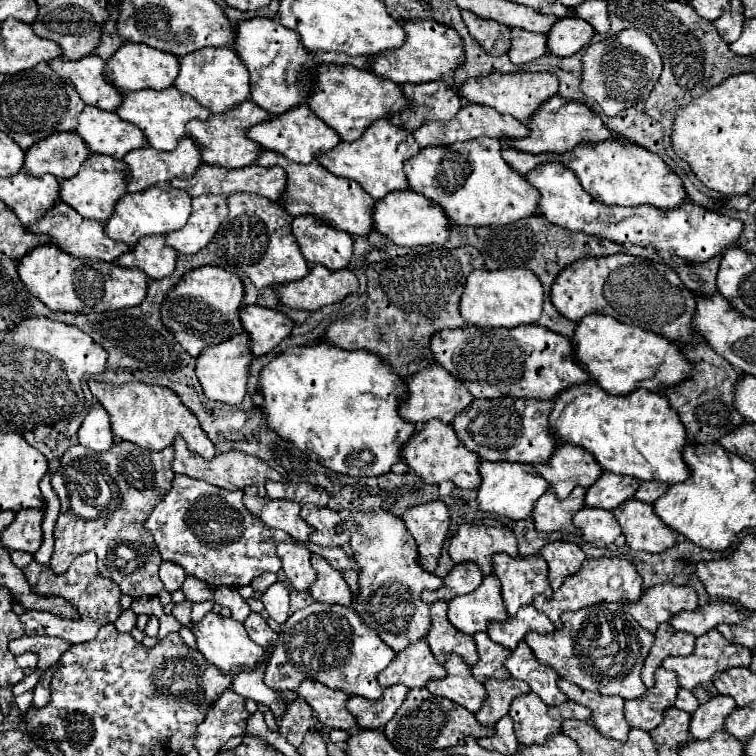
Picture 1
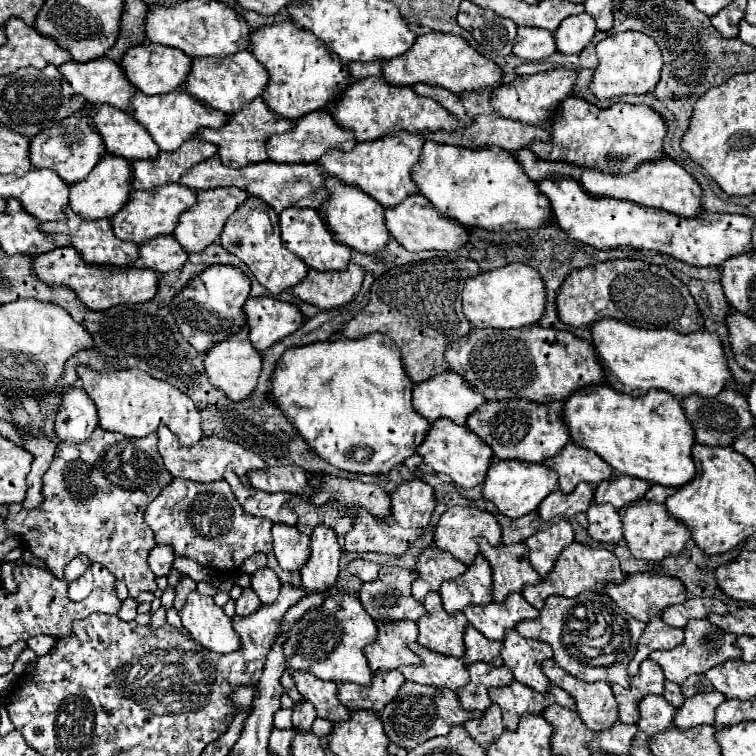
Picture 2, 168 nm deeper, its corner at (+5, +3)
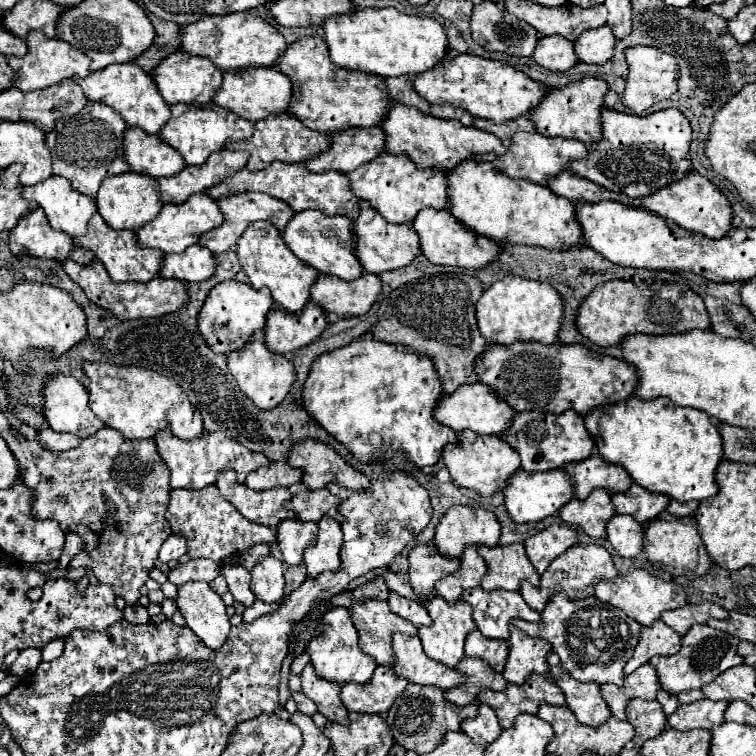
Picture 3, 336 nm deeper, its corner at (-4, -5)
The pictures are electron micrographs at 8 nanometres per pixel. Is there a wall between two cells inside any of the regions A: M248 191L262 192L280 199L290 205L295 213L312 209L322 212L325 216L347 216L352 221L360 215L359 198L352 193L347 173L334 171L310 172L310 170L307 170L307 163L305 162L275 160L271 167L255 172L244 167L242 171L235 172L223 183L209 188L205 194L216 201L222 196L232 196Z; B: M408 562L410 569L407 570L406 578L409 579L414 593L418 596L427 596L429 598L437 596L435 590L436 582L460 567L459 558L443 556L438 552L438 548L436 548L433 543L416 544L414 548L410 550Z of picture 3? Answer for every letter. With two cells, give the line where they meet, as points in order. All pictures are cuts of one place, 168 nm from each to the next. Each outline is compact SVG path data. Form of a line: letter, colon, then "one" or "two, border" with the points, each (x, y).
A: one
B: one

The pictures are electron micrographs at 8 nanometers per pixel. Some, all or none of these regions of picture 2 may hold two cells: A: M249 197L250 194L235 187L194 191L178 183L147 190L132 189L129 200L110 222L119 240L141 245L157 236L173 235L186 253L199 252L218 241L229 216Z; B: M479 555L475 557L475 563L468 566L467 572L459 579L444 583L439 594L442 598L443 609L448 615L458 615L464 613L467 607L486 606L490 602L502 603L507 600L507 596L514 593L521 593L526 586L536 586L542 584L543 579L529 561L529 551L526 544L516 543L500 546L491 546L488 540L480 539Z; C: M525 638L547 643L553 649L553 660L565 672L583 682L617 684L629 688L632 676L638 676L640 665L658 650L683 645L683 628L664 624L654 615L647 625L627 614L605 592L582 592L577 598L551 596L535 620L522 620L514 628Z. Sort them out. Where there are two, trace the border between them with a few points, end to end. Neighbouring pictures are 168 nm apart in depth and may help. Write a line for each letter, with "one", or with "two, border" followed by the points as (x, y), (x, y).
A: two, border (196, 191), (196, 200), (178, 217), (172, 234)
B: two, border (480, 552), (490, 565), (492, 571), (492, 598), (494, 600)
C: two, border (646, 625), (638, 638), (638, 646), (626, 667), (626, 671), (631, 676)

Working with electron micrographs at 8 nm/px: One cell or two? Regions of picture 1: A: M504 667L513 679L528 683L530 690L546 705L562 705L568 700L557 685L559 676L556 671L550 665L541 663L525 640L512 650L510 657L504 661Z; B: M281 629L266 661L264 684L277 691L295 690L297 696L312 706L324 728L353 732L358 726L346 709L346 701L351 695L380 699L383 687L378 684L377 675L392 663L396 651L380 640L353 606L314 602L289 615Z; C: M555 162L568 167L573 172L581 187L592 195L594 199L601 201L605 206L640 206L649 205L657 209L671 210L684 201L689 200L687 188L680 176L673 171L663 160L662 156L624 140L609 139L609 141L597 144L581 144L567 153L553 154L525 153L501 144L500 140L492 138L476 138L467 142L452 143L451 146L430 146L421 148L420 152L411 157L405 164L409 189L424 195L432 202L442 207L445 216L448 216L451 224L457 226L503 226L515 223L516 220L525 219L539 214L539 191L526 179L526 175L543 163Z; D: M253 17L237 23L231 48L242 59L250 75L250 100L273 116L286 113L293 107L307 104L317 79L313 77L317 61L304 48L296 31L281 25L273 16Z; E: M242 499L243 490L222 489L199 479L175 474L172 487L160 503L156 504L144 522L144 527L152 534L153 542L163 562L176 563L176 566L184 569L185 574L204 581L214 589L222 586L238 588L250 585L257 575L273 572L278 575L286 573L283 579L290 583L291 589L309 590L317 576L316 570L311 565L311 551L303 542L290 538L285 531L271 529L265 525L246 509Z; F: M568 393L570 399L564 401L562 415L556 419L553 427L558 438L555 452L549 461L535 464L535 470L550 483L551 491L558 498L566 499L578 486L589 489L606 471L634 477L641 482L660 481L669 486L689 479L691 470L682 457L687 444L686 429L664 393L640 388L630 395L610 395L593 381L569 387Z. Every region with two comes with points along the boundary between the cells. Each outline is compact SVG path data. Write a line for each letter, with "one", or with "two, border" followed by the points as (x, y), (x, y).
A: one
B: two, border (294, 689), (306, 678), (311, 678), (333, 689), (342, 690), (349, 695)
C: two, border (504, 145), (500, 149), (501, 157), (513, 169), (524, 176)
D: one
E: two, border (293, 540), (283, 540), (276, 546), (276, 555), (281, 563), (281, 572)
F: two, border (558, 441), (562, 440), (582, 446), (595, 457), (595, 460), (605, 471)

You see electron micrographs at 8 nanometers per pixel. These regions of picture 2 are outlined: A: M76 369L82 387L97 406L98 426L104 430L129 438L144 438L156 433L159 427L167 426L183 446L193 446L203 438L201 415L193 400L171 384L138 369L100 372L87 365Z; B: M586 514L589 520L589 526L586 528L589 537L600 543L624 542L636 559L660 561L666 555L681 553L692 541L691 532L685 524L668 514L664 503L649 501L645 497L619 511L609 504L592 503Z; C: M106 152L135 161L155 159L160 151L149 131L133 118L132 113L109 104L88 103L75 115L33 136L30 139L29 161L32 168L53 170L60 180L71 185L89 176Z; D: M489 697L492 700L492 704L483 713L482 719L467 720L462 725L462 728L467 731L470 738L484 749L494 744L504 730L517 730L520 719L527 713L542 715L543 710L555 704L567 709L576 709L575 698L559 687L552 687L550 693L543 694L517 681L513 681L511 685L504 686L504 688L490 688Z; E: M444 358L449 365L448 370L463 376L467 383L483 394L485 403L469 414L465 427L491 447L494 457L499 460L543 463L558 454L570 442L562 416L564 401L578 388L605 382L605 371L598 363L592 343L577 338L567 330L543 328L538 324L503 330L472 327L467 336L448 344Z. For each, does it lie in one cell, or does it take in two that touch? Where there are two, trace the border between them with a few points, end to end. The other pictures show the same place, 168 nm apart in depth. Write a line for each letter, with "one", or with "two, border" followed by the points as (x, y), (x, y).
A: one
B: two, border (618, 511), (621, 526), (623, 541)
C: two, border (94, 105), (91, 108), (92, 113), (89, 122), (103, 142), (106, 151)
D: two, border (492, 703), (494, 702), (500, 708), (502, 723), (506, 728)
E: two, border (485, 401), (512, 397), (524, 397), (541, 403), (554, 400), (563, 401)

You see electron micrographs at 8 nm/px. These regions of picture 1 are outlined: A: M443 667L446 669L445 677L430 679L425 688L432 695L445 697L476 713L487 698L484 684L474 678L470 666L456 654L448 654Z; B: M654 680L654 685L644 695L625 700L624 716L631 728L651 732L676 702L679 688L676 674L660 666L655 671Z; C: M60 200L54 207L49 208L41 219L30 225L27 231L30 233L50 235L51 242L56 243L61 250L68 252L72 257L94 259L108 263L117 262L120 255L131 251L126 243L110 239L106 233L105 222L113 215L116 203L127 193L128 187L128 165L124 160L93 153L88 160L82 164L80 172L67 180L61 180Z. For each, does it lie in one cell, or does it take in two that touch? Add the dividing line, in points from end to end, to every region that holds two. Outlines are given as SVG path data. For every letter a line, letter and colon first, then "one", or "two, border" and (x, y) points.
A: one
B: one
C: two, border (61, 202), (66, 202), (84, 218), (100, 220), (104, 223)

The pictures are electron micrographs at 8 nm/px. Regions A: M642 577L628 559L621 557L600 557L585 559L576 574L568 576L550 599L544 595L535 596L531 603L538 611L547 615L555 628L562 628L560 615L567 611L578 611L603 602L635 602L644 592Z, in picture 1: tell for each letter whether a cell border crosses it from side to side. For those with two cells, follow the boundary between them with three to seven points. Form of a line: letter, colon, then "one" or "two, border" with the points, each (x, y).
A: one

